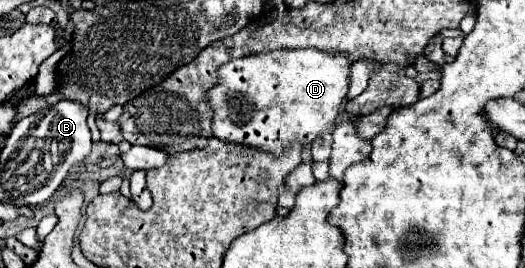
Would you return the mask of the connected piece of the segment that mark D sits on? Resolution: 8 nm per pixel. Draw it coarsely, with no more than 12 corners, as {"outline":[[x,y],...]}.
{"outline":[[231,59],[207,91],[219,139],[285,153],[333,131],[353,61]]}

